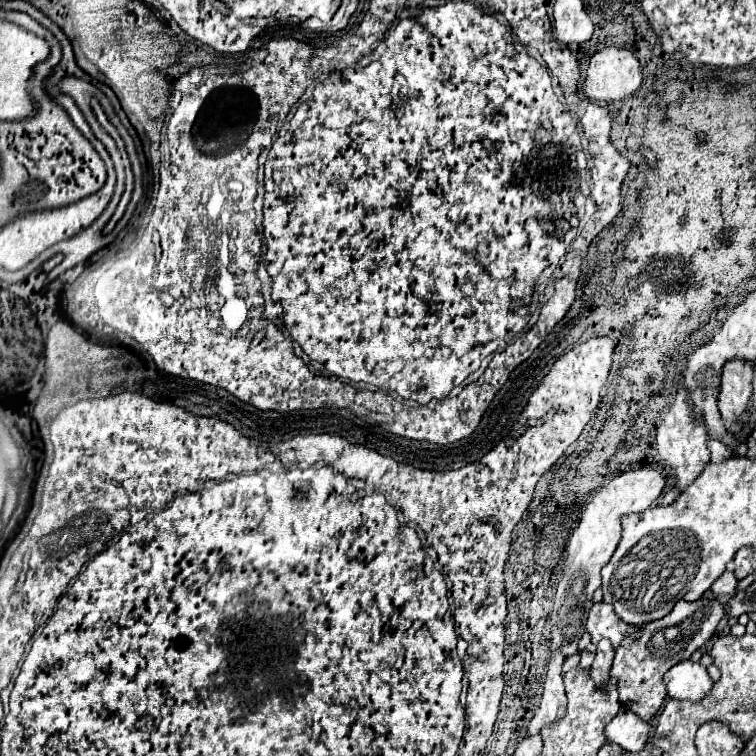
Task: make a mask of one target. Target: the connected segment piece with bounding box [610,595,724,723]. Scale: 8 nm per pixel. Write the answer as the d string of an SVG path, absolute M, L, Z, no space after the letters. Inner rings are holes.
M704 595L694 603L680 599L666 617L642 625L640 637L624 637L610 669L610 675L618 679L620 703L634 711L642 721L650 723L666 699L666 685L662 681L664 673L672 665L690 659L696 649L712 639L722 615L724 609L714 595Z

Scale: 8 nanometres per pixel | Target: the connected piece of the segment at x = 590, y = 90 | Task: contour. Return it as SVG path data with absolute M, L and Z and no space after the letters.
M606 47L588 65L584 95L594 101L614 101L632 95L642 85L642 67L628 49Z

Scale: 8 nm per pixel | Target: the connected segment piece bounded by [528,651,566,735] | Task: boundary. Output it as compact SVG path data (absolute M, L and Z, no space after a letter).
M558 651L552 653L550 663L548 663L548 673L544 681L544 695L542 703L534 715L534 719L528 725L528 735L538 735L542 725L550 721L558 721L566 713L566 693L564 693L564 683L562 683L562 663L565 656Z

